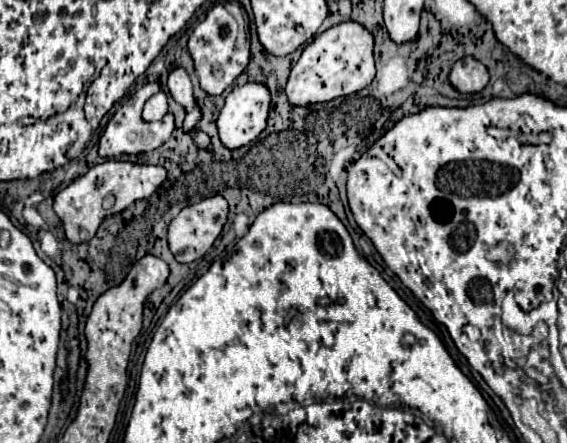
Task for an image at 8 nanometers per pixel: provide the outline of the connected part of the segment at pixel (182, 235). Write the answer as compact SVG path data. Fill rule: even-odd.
M211 196L205 198L197 204L185 206L169 224L169 232L167 232L167 242L169 242L169 250L175 256L177 262L193 262L197 258L203 258L205 252L213 246L215 238L221 234L223 224L227 222L227 214L229 214L229 204L223 196Z

